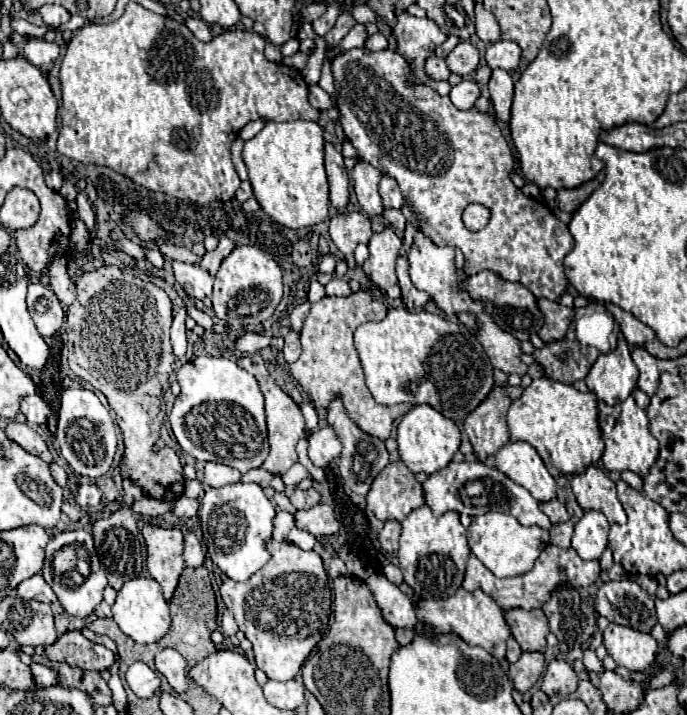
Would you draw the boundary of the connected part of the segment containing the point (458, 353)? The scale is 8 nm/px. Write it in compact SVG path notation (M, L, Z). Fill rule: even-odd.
M388 309L388 315L378 323L364 323L354 333L354 345L360 355L366 387L374 395L374 399L382 405L396 405L396 403L410 403L420 405L428 403L444 417L452 421L462 421L470 411L478 407L478 403L490 393L494 387L492 365L490 359L476 339L464 325L448 321L436 313L428 311L408 311L408 309Z

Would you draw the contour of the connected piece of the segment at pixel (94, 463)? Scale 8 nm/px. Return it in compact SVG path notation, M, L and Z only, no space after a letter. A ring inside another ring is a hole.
M64 389L62 405L58 411L56 439L60 443L60 455L66 459L74 473L96 479L102 477L112 467L112 459L116 453L114 421L94 391Z

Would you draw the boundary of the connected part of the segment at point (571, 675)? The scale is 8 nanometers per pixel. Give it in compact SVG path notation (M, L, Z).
M550 661L550 665L546 667L544 673L544 681L542 681L542 691L552 695L570 695L578 689L578 675L576 671L566 663L566 661Z

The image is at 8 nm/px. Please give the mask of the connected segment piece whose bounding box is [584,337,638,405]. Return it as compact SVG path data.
M620 337L618 347L600 355L584 381L606 405L624 401L636 389L638 381L638 369L630 357L628 343Z

